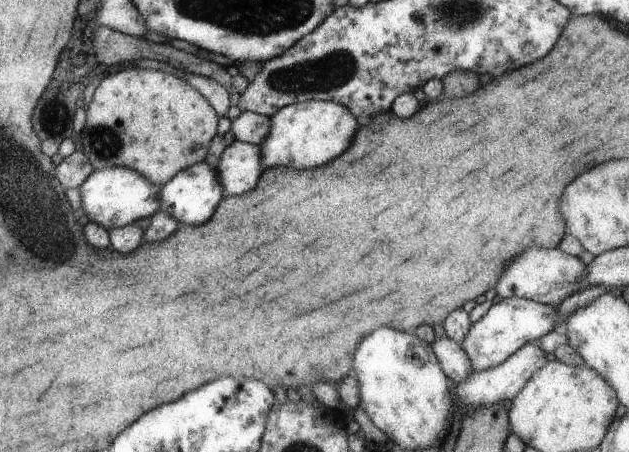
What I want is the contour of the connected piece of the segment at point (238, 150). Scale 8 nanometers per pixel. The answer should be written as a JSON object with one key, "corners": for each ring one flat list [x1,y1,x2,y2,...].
{"corners":[[237,139,223,149,216,168,226,196,237,196,257,188,267,170,262,160,262,148]]}

